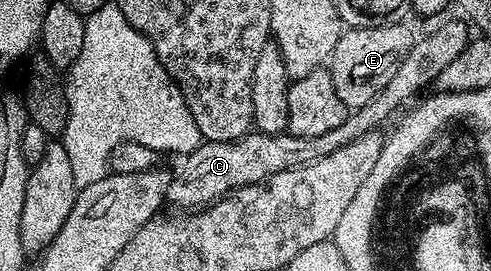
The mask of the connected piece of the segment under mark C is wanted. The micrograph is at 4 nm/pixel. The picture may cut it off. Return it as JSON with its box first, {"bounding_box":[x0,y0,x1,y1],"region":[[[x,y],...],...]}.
{"bounding_box":[166,21,472,212],"region":[[[465,21],[462,22],[446,22],[443,26],[436,27],[427,38],[419,37],[408,52],[408,56],[402,58],[396,76],[392,76],[392,80],[384,84],[382,91],[368,104],[347,113],[344,124],[332,128],[332,132],[324,132],[324,136],[296,136],[289,132],[284,134],[251,132],[235,142],[203,141],[202,145],[185,155],[183,162],[186,163],[179,168],[178,174],[176,170],[171,177],[166,193],[167,201],[172,206],[173,204],[178,206],[179,211],[197,212],[214,205],[234,190],[239,190],[241,186],[251,186],[276,172],[324,160],[324,156],[332,156],[336,148],[344,148],[344,144],[352,144],[354,140],[373,135],[377,131],[374,130],[377,126],[382,126],[389,120],[393,110],[400,109],[409,98],[417,99],[429,82],[430,85],[437,83],[440,72],[444,72],[444,68],[448,68],[448,64],[452,64],[452,60],[456,60],[460,52],[464,52],[464,48],[472,40],[472,33],[470,34],[471,27]]]}

